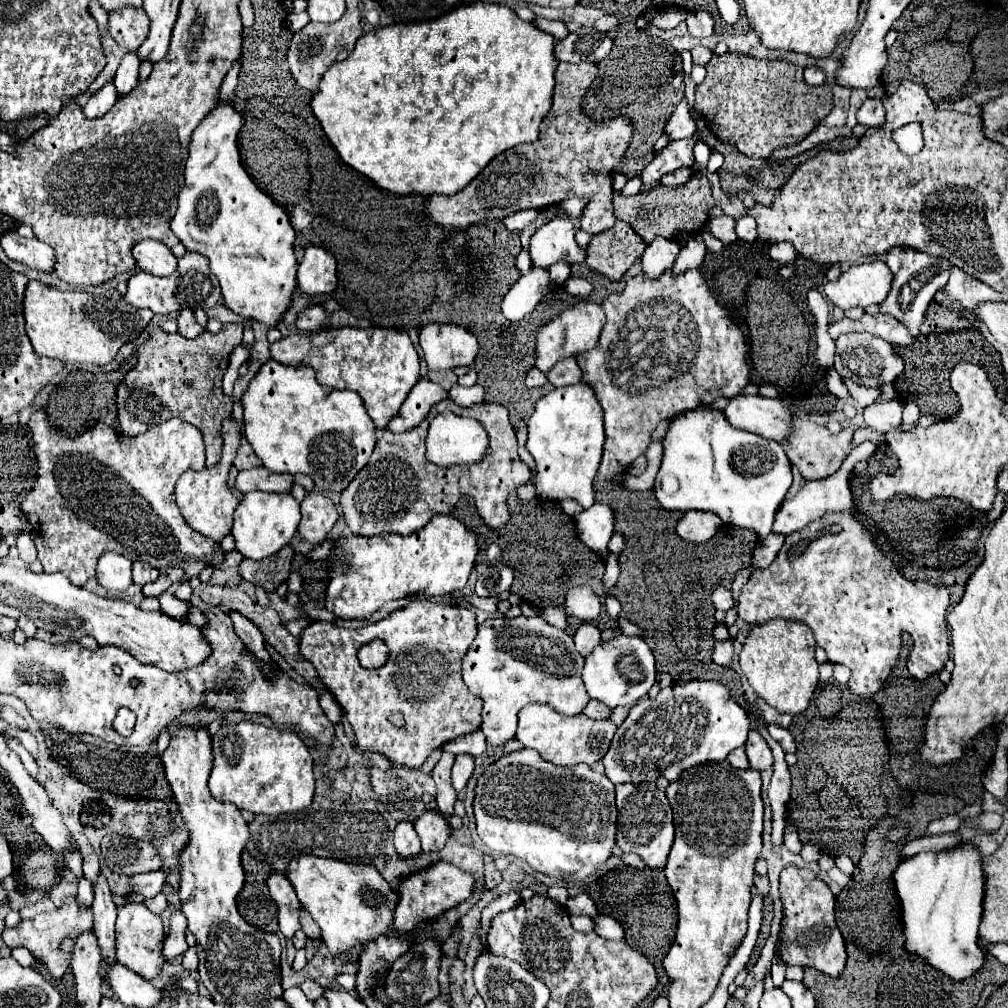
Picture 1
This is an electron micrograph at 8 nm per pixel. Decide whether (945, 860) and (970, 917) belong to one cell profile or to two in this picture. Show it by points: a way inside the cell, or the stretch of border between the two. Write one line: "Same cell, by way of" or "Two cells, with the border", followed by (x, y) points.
Same cell, by way of (956, 889)

